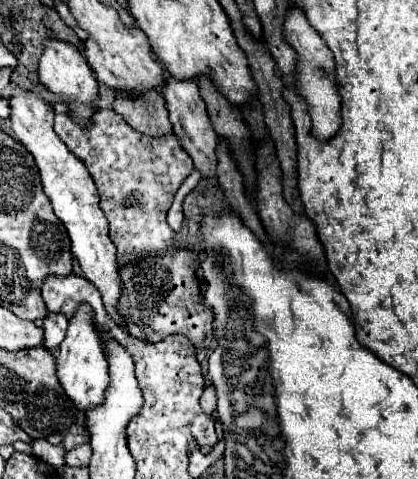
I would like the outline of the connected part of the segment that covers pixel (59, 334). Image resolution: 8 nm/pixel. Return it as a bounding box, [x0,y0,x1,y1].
[44,314,68,350]

